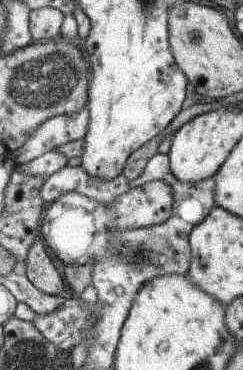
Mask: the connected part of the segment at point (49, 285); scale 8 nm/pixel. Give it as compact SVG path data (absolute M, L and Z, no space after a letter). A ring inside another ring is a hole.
M39 238L32 244L25 263L25 276L39 292L53 296L64 292L64 284L68 282L64 279L63 265L54 257L46 240Z

